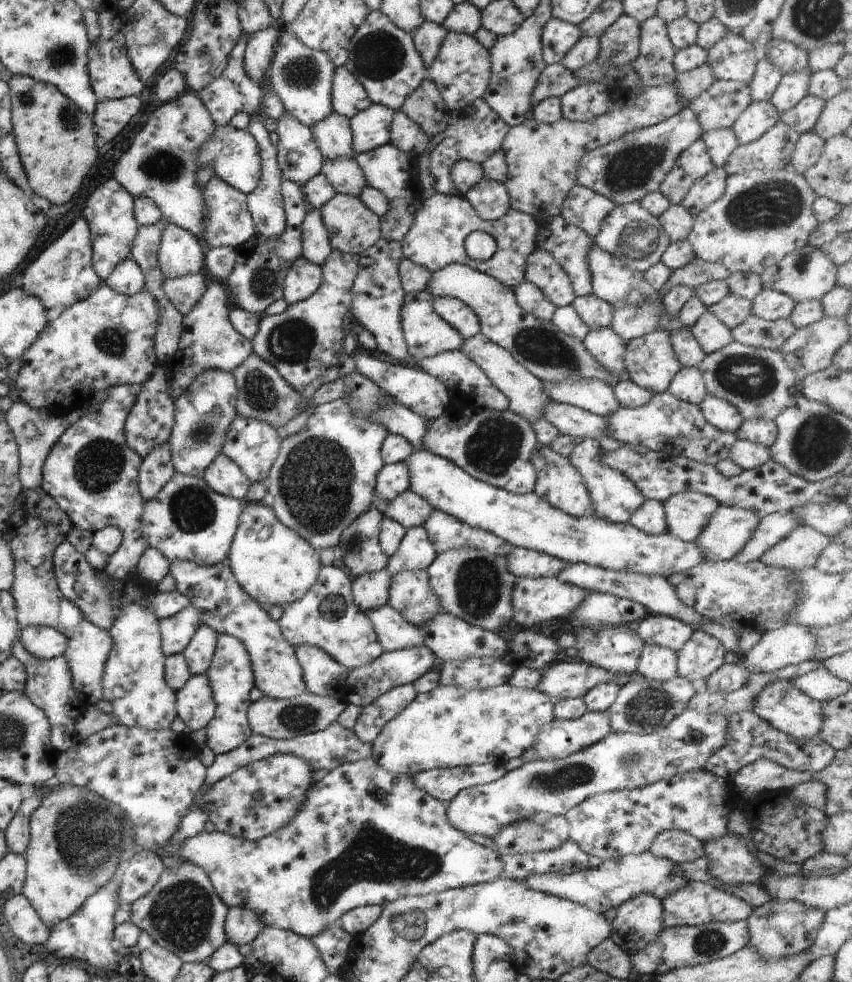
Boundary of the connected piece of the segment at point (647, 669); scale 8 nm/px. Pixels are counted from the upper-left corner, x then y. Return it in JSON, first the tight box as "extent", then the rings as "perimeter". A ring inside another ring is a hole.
{"extent":[636,645,676,681],"perimeter":[[[643,645],[636,666],[637,674],[647,680],[668,681],[676,674],[676,652],[658,647]]]}

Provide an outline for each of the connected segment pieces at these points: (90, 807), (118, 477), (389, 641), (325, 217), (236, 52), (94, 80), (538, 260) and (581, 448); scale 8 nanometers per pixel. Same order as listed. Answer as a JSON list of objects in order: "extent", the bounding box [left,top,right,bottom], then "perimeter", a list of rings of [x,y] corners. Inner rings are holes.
[{"extent":[20,783,137,929],"perimeter":[[[52,783],[52,787],[45,787],[42,790],[42,795],[39,799],[39,804],[31,811],[28,816],[28,845],[25,852],[22,854],[26,860],[26,877],[24,878],[20,894],[23,895],[29,904],[34,908],[39,920],[44,927],[50,929],[55,927],[58,922],[65,920],[71,916],[78,908],[83,906],[83,903],[97,889],[100,889],[105,883],[108,883],[114,876],[117,867],[123,867],[131,854],[137,849],[137,844],[134,842],[134,826],[133,823],[123,814],[122,810],[111,804],[108,800],[101,798],[98,794],[87,790],[85,787],[78,787],[71,783]]]},{"extent":[39,385,148,580],"perimeter":[[[117,385],[107,389],[106,399],[98,405],[91,405],[82,415],[52,444],[42,464],[42,480],[39,488],[48,494],[53,502],[67,515],[73,527],[80,531],[92,532],[105,527],[115,527],[121,531],[119,548],[109,556],[102,568],[114,579],[123,580],[137,573],[139,557],[148,547],[142,531],[142,512],[145,504],[137,488],[138,468],[142,459],[132,451],[124,437],[124,422],[134,401],[136,387]]]},{"extent":[365,605,424,653],"perimeter":[[[389,605],[365,613],[374,628],[383,653],[418,647],[424,644],[420,630]]]},{"extent":[320,193,380,255],"perimeter":[[[335,193],[320,208],[320,217],[332,250],[359,255],[380,239],[379,217],[357,197]]]},{"extent":[196,35,263,125],"perimeter":[[[241,35],[227,55],[225,68],[219,73],[219,76],[196,93],[197,98],[203,103],[215,125],[227,124],[229,119],[237,112],[251,113],[253,108],[259,110],[263,90],[247,77],[242,69],[245,40],[247,40],[247,37]]]},{"extent":[86,10,142,101],"perimeter":[[[111,10],[99,11],[96,14],[100,26],[100,35],[90,42],[86,52],[86,69],[90,89],[99,101],[120,99],[130,96],[141,96],[142,80],[133,72],[126,55],[124,36],[121,32],[122,22],[119,12]]]},{"extent":[524,249,576,307],"perimeter":[[[535,249],[524,264],[524,280],[534,284],[555,307],[569,306],[576,297],[565,271],[544,250]]]},{"extent":[567,438,645,523],"perimeter":[[[583,438],[576,440],[567,460],[575,467],[587,489],[595,517],[608,523],[627,523],[631,514],[643,504],[645,498],[626,476],[598,463],[598,456],[602,452],[593,439]]]}]

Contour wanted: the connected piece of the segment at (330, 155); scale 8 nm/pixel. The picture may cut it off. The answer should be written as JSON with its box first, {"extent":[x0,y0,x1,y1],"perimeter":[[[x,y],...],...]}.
{"extent":[310,112,355,159],"perimeter":[[[331,112],[329,116],[310,126],[310,131],[324,159],[351,159],[355,156],[348,118]]]}

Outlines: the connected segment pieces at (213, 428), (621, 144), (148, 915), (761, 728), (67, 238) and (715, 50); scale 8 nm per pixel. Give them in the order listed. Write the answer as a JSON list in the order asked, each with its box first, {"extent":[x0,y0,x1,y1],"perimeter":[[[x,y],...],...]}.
[{"extent":[167,370,236,477],"perimeter":[[[206,370],[175,400],[173,426],[167,442],[175,473],[201,477],[208,464],[221,452],[226,431],[235,418],[236,388],[234,376],[218,370]]]},{"extent":[576,107,702,205],"perimeter":[[[683,107],[656,125],[634,130],[602,147],[587,151],[578,163],[576,184],[604,196],[614,205],[637,203],[646,194],[660,190],[660,184],[675,159],[702,134],[691,109]]]},{"extent":[127,861,228,963],"perimeter":[[[189,861],[173,869],[164,868],[153,888],[134,900],[127,910],[131,923],[182,963],[203,963],[226,942],[224,918],[228,908],[215,894],[206,872]]]},{"extent":[703,711,834,779],"perimeter":[[[739,711],[726,718],[725,744],[708,756],[703,769],[716,777],[728,779],[727,776],[734,775],[740,768],[756,760],[767,759],[792,771],[817,772],[831,762],[833,755],[834,750],[817,736],[810,739],[793,738],[761,720],[753,711]]]},{"extent":[21,218,102,310],"perimeter":[[[81,218],[72,222],[61,236],[53,240],[45,249],[29,263],[21,275],[21,286],[25,294],[40,300],[41,306],[47,310],[53,306],[71,306],[85,300],[102,280],[91,268],[92,253],[90,232],[86,220]]]},{"extent":[706,31,756,83],"perimeter":[[[727,31],[706,52],[706,65],[714,79],[750,83],[756,67],[754,48],[739,35]]]}]

